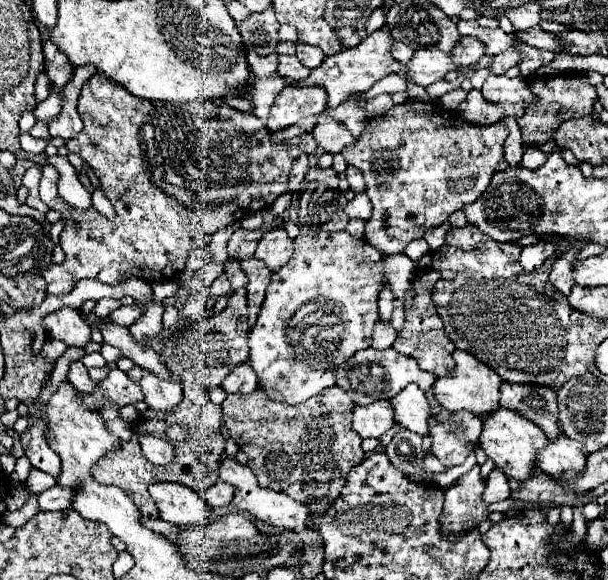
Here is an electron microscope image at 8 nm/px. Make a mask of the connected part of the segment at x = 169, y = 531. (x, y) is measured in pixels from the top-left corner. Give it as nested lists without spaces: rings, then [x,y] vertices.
[[[138,516],[140,518],[140,524],[142,526],[146,526],[146,528],[150,528],[150,530],[156,530],[158,534],[162,534],[162,536],[166,536],[170,542],[174,542],[174,540],[178,540],[178,528],[176,526],[172,526],[172,524],[168,524],[168,522],[164,522],[164,520],[150,520],[150,518],[142,518],[142,516]]]

